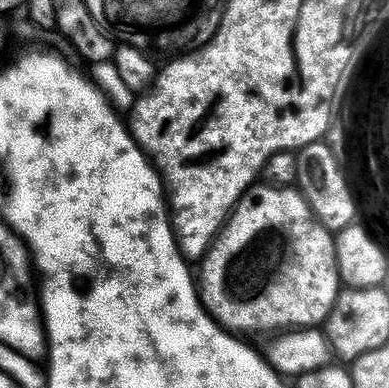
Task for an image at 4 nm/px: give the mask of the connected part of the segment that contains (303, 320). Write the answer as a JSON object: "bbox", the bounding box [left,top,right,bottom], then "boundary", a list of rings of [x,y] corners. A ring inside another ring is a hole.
{"bbox":[199,185,343,333],"boundary":[[[254,185],[250,187],[248,193],[240,199],[237,207],[229,217],[229,222],[225,224],[221,234],[217,236],[217,242],[209,248],[208,255],[205,256],[200,264],[199,271],[199,294],[201,302],[205,305],[205,310],[221,324],[222,327],[233,333],[241,331],[253,331],[265,318],[274,319],[277,323],[289,323],[293,329],[313,329],[318,325],[324,324],[329,314],[332,313],[336,305],[337,297],[343,290],[343,280],[341,271],[337,268],[337,241],[334,232],[325,227],[325,224],[315,214],[314,208],[309,208],[309,203],[297,191],[292,191],[289,187],[261,187]]]}

